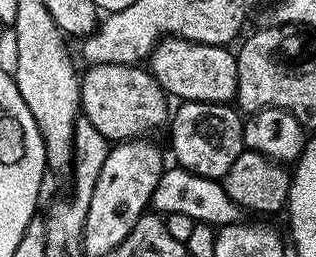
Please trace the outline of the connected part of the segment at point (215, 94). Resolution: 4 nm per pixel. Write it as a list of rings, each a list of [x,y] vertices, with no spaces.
[[[168,37],[152,51],[149,72],[157,79],[164,93],[172,98],[179,97],[180,102],[204,101],[225,105],[235,101],[237,56],[226,45],[206,45],[180,37]]]

